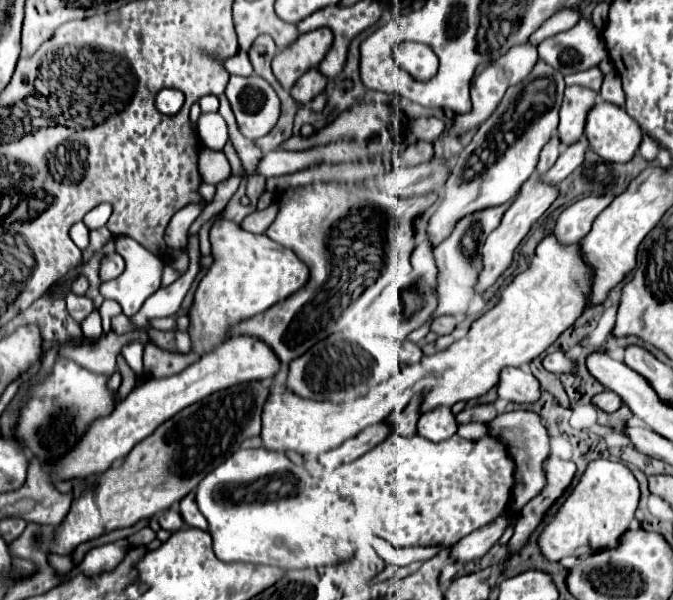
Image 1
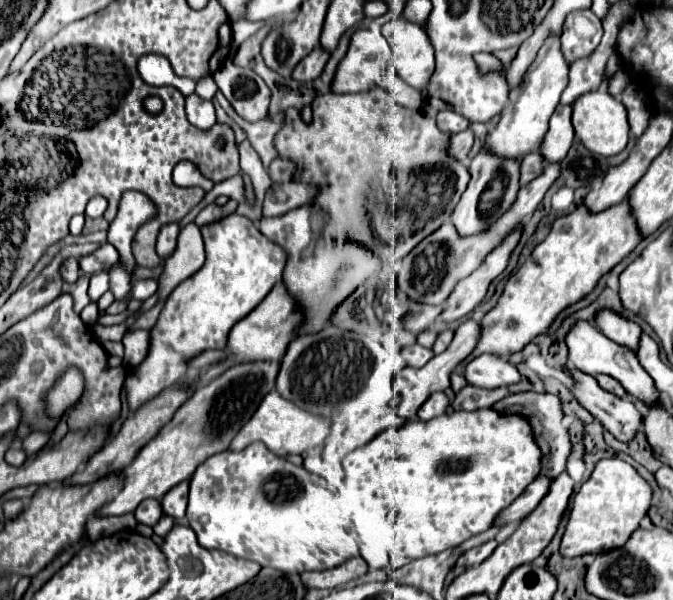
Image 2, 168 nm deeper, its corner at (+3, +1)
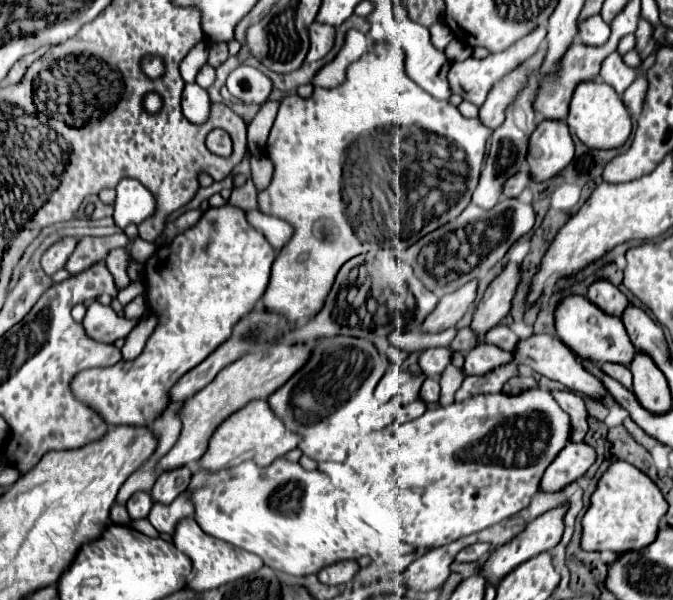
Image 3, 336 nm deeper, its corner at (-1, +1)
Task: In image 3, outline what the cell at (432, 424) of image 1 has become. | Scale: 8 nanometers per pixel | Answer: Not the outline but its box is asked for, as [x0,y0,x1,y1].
[420,378,440,406]

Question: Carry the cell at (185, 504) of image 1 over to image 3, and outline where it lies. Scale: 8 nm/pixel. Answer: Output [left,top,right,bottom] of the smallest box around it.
[152,466,192,504]

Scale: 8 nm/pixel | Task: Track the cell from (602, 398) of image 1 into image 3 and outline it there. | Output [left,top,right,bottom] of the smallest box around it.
[600,362,632,390]

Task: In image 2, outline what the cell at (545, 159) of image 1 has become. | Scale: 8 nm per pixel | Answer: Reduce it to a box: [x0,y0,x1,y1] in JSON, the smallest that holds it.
[522,152,542,186]

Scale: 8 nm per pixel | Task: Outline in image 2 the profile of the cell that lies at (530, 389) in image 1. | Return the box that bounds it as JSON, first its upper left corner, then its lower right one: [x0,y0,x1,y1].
[464,354,520,388]

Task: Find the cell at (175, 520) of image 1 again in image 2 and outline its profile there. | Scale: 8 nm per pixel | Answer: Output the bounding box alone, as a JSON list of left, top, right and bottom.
[134,498,162,526]

